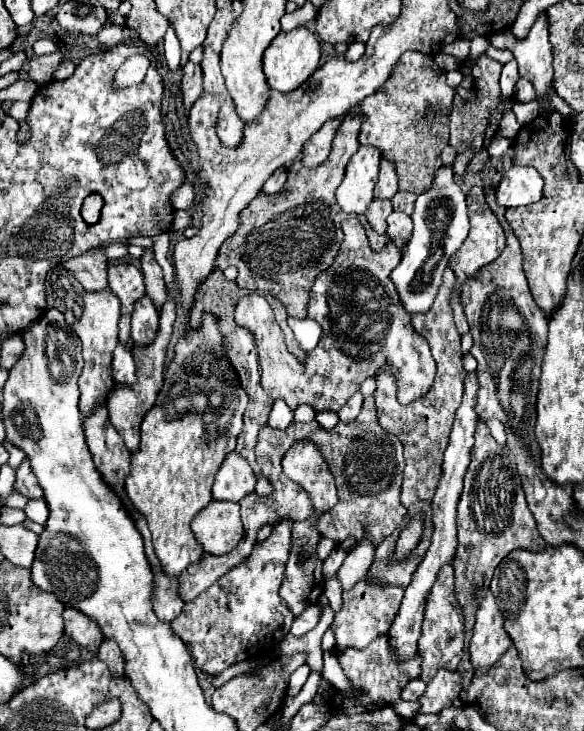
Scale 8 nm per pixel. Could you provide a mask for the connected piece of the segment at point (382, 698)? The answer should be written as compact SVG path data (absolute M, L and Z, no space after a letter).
M381 634L375 638L365 650L343 650L339 656L339 664L345 676L351 682L351 692L335 690L329 698L333 710L341 712L369 712L379 706L389 706L401 700L401 690L409 680L419 678L421 672L421 654L413 656L409 662L397 662L397 654L393 654L393 646L389 642L389 634Z

